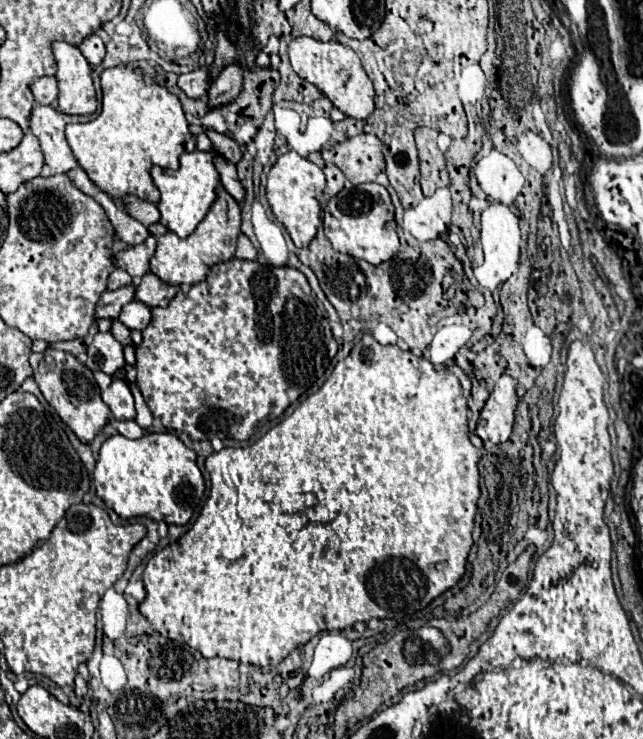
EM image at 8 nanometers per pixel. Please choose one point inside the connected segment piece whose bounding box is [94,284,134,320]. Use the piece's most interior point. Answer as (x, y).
(110, 303)

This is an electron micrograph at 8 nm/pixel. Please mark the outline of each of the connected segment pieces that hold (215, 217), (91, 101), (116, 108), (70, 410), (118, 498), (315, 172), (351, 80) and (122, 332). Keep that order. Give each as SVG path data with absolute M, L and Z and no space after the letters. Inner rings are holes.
M220 186L216 202L212 204L206 218L198 224L198 228L190 236L186 236L182 240L174 232L166 232L166 234L158 236L158 246L150 260L150 272L168 286L182 286L182 288L194 286L206 278L208 270L214 264L234 258L238 234L240 234L240 206Z
M66 42L52 44L58 62L58 112L62 114L92 114L96 112L96 96L92 84L92 68L82 52Z
M126 66L102 72L102 92L104 104L96 120L66 126L66 140L74 160L110 198L122 200L132 194L158 204L160 192L150 178L150 168L162 166L176 170L180 166L178 158L184 152L184 138L188 134L182 104L164 86L146 84L142 70L130 70Z
M46 348L46 352L42 354L32 354L30 366L34 370L34 380L42 390L46 402L56 410L56 414L78 436L80 442L90 444L94 436L108 424L110 418L110 408L102 402L100 388L92 372L84 364L80 364L72 354L54 348Z
M146 432L138 440L130 440L118 434L110 436L100 448L100 458L94 470L94 484L96 484L98 498L108 508L112 508L120 518L128 520L128 518L146 516L156 522L164 520L166 524L178 524L178 526L184 526L192 518L204 494L204 476L196 464L196 452L184 446L184 442L176 434L170 434L170 432L164 432L164 434Z
M290 150L282 154L272 170L268 172L268 182L266 182L266 196L268 204L276 216L276 220L286 228L290 234L292 242L296 248L306 248L310 240L314 238L318 226L322 224L320 218L320 198L326 188L326 178L324 172L310 160L302 158L298 152Z
M298 36L288 46L290 62L294 72L314 84L324 96L332 100L332 104L344 112L350 118L364 120L374 110L374 86L366 72L362 70L362 64L356 56L356 52L348 46L342 46L340 42L320 42L308 36Z
M114 320L112 334L114 334L114 338L116 338L122 346L134 346L134 342L132 342L132 338L130 338L130 330L128 330L124 324L120 324L118 320Z

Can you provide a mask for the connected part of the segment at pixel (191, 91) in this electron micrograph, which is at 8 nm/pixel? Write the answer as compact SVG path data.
M208 54L206 66L194 70L192 74L180 74L178 76L178 88L188 96L188 98L202 98L208 92L208 68L214 60L214 54Z

